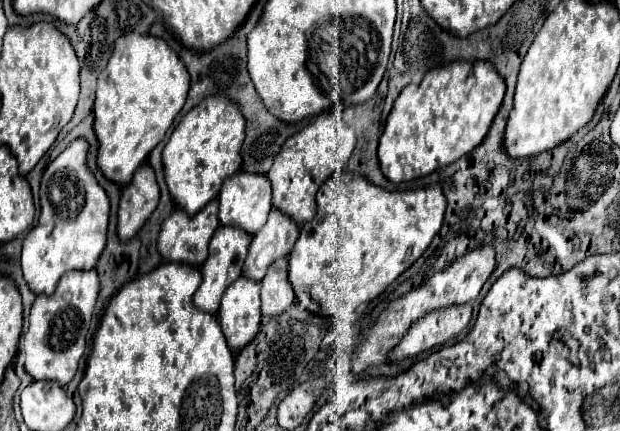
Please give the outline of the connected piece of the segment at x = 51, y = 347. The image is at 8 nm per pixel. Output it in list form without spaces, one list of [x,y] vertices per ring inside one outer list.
[[[94,269],[68,271],[62,275],[54,295],[38,295],[30,311],[30,327],[22,339],[26,351],[26,371],[34,379],[58,381],[66,385],[78,369],[78,361],[86,347],[86,333],[90,329],[94,303],[100,291],[100,279]]]

